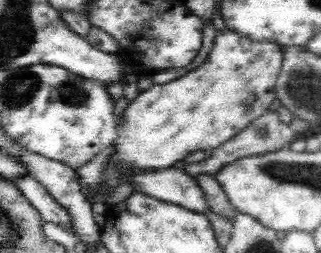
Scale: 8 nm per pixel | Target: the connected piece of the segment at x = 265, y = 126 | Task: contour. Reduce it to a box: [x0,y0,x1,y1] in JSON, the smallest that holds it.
[181,111,297,177]

